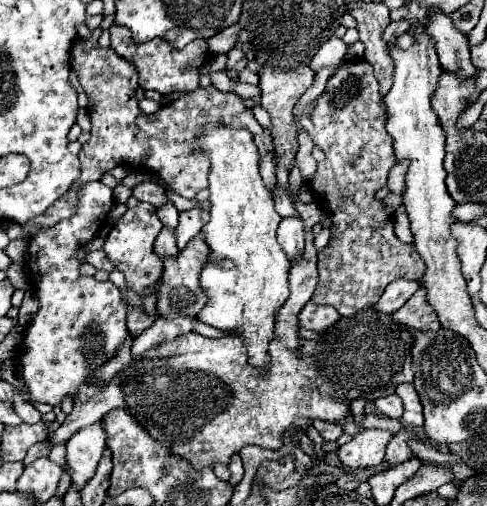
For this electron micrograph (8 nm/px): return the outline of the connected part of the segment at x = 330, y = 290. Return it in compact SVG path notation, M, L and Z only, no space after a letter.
M353 60L341 66L325 86L325 92L309 104L307 114L301 118L301 126L309 132L315 146L325 152L325 160L319 162L315 176L309 180L309 188L323 202L329 218L331 218L331 238L329 244L317 252L317 268L319 282L315 288L317 304L331 304L341 316L353 316L357 310L367 304L375 304L389 282L397 278L419 280L425 264L419 254L413 250L413 244L403 244L393 232L393 216L391 210L383 204L383 200L375 198L375 192L385 186L389 170L395 166L393 154L393 138L385 130L385 110L381 106L379 82L373 74L373 68L365 60Z

